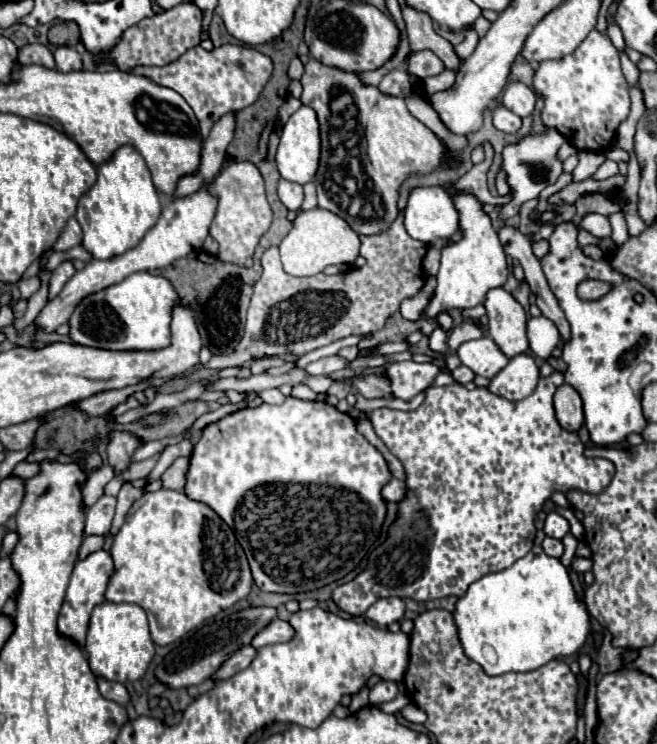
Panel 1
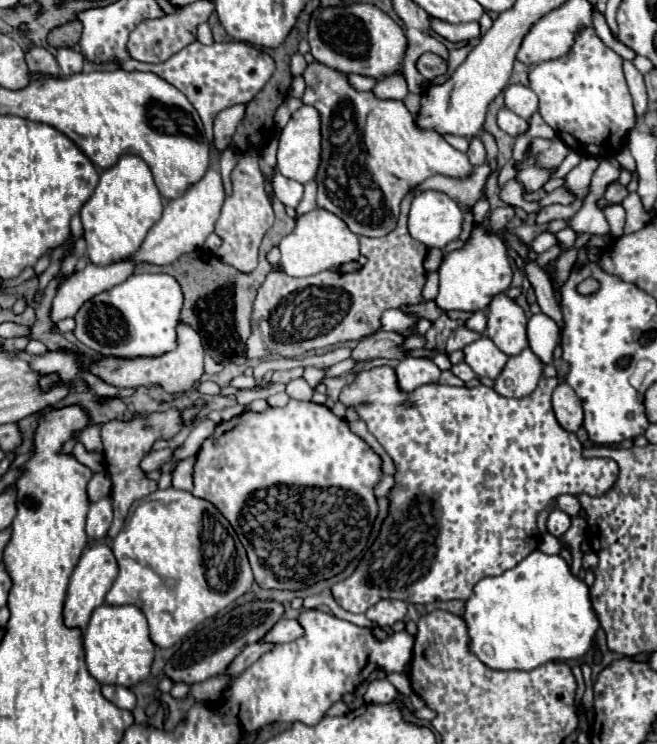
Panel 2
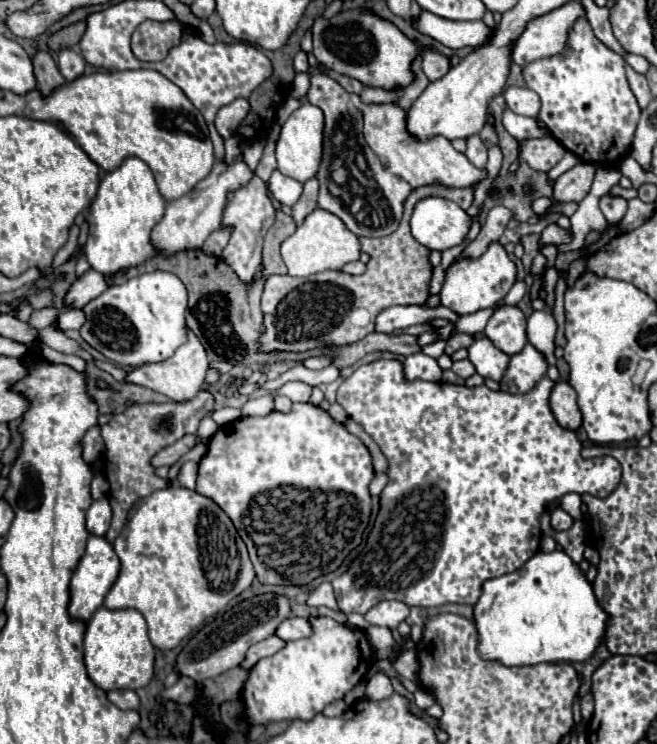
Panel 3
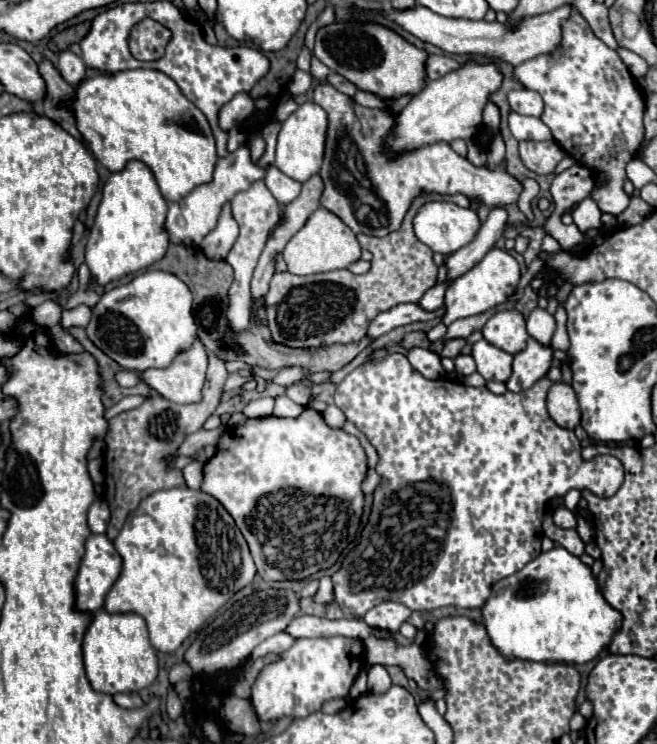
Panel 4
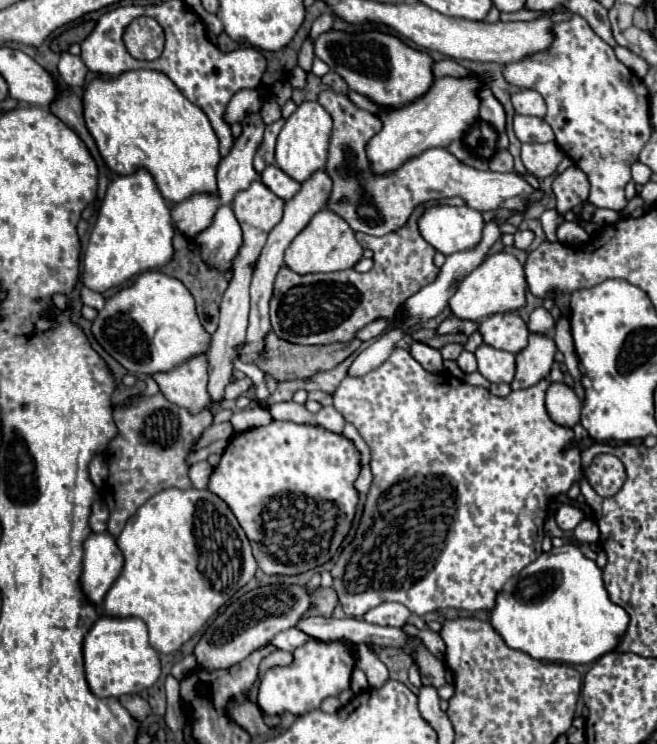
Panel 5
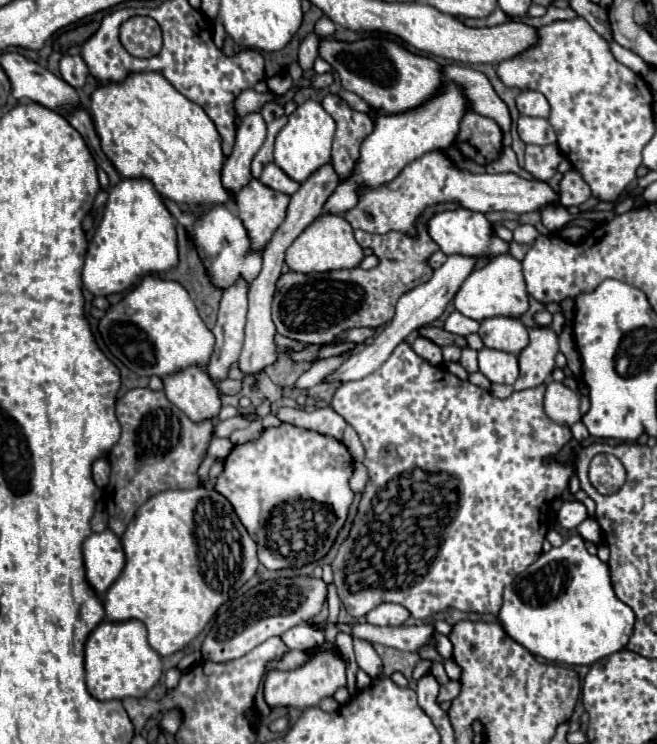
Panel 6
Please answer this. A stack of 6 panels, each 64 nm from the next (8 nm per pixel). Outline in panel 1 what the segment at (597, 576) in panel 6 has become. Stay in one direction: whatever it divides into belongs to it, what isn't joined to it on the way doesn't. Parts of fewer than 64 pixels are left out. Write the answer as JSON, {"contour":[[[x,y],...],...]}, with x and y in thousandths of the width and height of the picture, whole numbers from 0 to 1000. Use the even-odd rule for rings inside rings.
{"contour":[[[819,712],[813,737],[798,750],[791,750],[782,761],[764,769],[752,769],[725,780],[712,790],[709,801],[700,804],[694,812],[691,833],[697,841],[703,871],[709,882],[728,890],[746,909],[770,903],[807,903],[843,884],[880,879],[898,852],[901,839],[898,825],[892,820],[892,809],[883,806],[883,801],[877,798],[861,761],[849,750],[837,750],[828,745],[823,733],[828,722],[826,712]]]}

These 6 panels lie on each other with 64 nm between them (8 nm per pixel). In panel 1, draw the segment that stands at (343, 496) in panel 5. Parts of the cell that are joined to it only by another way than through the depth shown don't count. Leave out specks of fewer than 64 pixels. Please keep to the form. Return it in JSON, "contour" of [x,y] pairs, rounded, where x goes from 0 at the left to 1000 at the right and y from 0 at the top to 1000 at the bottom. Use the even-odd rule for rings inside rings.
{"contour":[[[435,535],[429,546],[411,546],[396,543],[390,548],[368,548],[359,551],[338,565],[317,570],[311,575],[311,586],[298,597],[292,616],[289,616],[289,632],[286,632],[286,648],[280,661],[301,675],[317,677],[353,712],[359,712],[359,723],[365,726],[365,734],[374,742],[374,750],[384,763],[387,785],[402,796],[432,796],[432,798],[451,798],[451,796],[472,796],[481,790],[490,790],[502,782],[518,780],[524,772],[536,769],[548,758],[548,739],[560,739],[572,720],[578,718],[578,707],[588,694],[588,677],[578,667],[581,653],[594,645],[594,632],[588,626],[588,618],[581,610],[542,578],[542,567],[521,554],[511,554],[508,546],[496,540],[466,540],[451,535]]]}

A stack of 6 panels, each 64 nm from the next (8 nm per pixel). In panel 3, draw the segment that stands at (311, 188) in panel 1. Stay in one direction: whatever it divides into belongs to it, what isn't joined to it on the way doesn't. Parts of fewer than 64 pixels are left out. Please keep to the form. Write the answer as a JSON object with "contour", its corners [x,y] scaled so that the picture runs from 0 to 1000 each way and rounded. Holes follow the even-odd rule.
{"contour":[[[472,239],[466,247],[463,247],[463,258],[457,263],[457,269],[444,277],[444,293],[451,298],[451,304],[457,304],[463,298],[463,293],[484,280],[481,274],[481,266],[484,266],[484,242],[481,239]]]}

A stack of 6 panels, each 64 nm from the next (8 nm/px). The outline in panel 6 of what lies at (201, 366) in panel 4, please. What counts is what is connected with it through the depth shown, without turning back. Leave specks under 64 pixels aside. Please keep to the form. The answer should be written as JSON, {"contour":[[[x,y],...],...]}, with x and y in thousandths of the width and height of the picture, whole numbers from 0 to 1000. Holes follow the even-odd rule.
{"contour":[[[292,492],[271,503],[250,505],[253,532],[262,543],[268,543],[292,567],[323,565],[332,559],[338,540],[332,522],[320,511],[317,500]]]}

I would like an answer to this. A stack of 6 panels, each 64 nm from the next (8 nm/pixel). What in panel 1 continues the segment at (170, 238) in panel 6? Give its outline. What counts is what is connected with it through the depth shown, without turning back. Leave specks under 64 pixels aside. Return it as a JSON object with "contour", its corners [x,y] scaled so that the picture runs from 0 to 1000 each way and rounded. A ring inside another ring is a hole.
{"contour":[[[186,196],[170,215],[152,220],[146,247],[122,266],[116,293],[128,309],[125,331],[143,349],[164,349],[201,336],[237,301],[247,285],[240,255],[231,247],[219,212],[201,199]]]}

